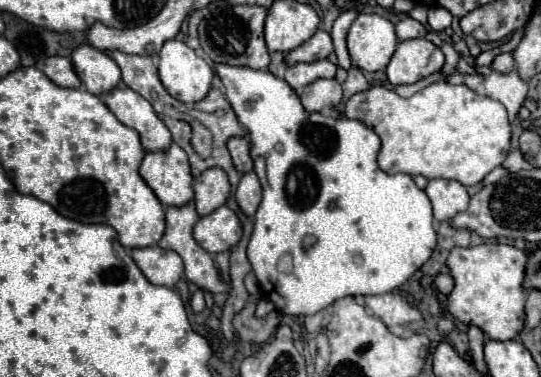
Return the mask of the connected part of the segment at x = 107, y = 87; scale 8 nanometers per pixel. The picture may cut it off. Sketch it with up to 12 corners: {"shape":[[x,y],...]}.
{"shape":[[92,45],[74,49],[82,85],[98,97],[122,81],[114,59]]}

